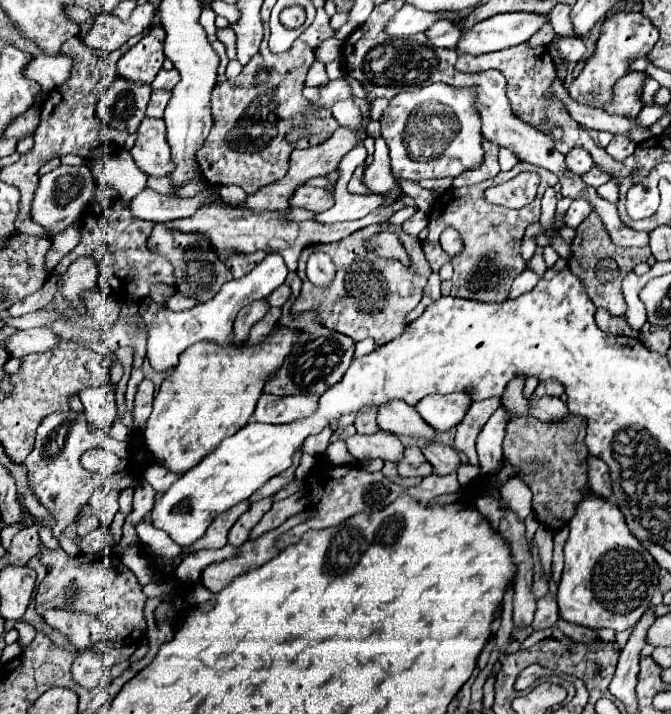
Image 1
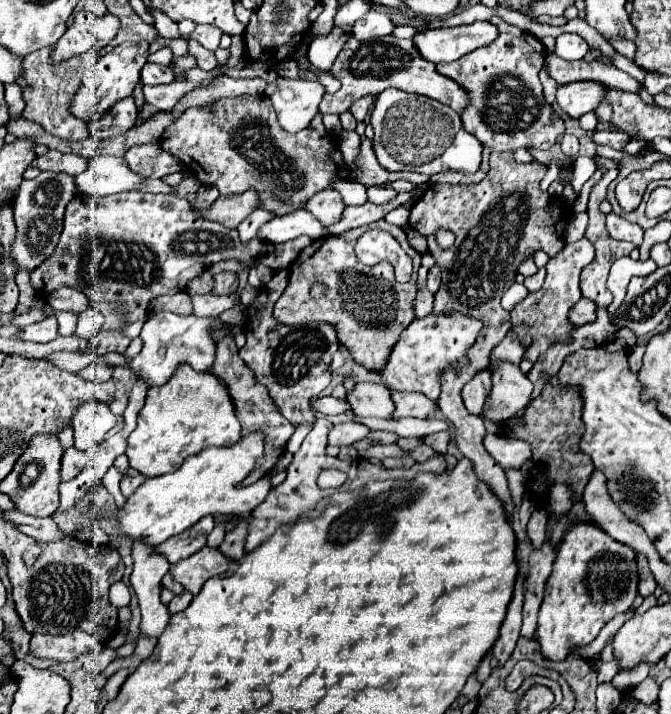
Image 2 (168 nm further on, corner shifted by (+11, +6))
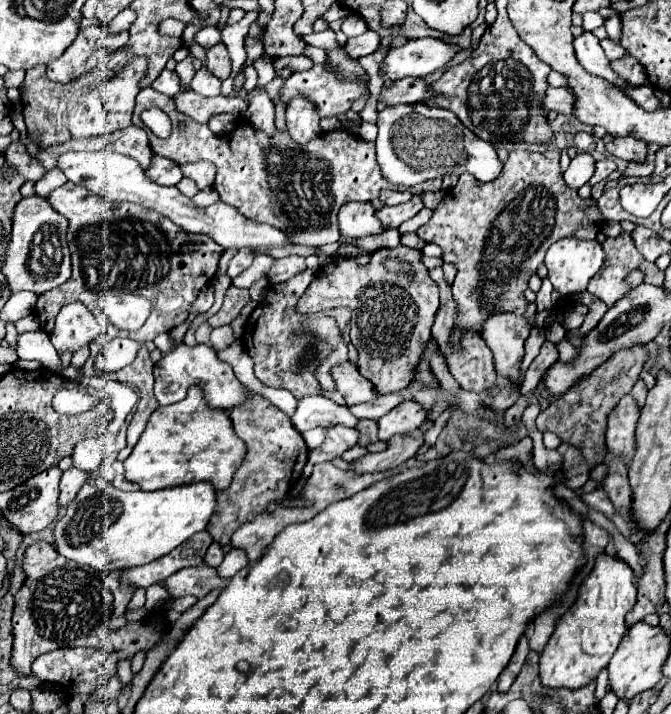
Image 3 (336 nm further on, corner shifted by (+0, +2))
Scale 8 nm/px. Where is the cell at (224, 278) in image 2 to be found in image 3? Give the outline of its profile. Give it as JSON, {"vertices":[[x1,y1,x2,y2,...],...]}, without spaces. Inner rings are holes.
{"vertices":[[229,286,229,290,227,290,227,294,225,294,225,302,223,302,221,310,219,310,215,316,211,316,211,318,207,320,207,322,209,322,209,326,211,326,211,328,221,328,221,326,231,324,231,322,239,316,241,308,243,308,249,300,251,300,251,298,249,298,249,290]]}

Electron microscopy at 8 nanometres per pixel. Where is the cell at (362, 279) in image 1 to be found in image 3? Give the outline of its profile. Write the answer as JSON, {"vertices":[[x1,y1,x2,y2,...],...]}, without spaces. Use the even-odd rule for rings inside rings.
{"vertices":[[399,246,395,250,377,250,371,254,369,266,357,266,355,260,333,260,325,270,317,274,311,288,307,288,307,292,303,294,303,300,299,300,297,308,301,314,315,314,335,306,347,306,351,310,351,342,359,352,357,368,361,376,373,384,375,392,391,394,407,388,413,380,413,370,421,358,423,344,431,338,431,324,439,308,439,294,433,284,427,284,427,268,421,262,421,252,407,246],[389,256,411,264,411,274,387,270,383,266,383,260]]}

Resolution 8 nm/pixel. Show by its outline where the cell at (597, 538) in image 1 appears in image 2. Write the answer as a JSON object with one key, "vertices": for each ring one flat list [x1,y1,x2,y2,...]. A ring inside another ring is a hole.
{"vertices":[[576,522,568,528,552,574,546,582,544,602,540,608,536,638,542,654,550,660,564,660,572,646,590,644,616,614,626,612,638,596,638,562,636,552,616,542,598,524]]}

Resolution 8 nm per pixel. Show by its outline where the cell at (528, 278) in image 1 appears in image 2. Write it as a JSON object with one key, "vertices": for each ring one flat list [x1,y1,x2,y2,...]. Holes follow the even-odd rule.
{"vertices":[[514,282,514,284,508,288,508,292,502,296,502,308,504,308,504,310,514,308,514,304,518,304,526,294,528,294,526,286,520,284,520,282]]}

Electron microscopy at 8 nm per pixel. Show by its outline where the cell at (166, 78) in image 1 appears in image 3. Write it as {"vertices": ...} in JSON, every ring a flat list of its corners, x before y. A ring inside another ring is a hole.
{"vertices":[[163,70,155,82,151,84,153,90,165,94,165,96,175,96,179,92,179,76,177,72,171,72,171,70]]}

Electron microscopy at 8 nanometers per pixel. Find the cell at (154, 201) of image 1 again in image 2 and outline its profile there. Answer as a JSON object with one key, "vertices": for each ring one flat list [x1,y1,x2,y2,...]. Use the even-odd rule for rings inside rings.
{"vertices":[[252,188,242,192,242,194,220,196,218,200,212,202,212,206,208,210,198,210,194,206,194,202,190,202,190,210,196,216,208,218,208,220,216,220,216,222,222,222,224,226,232,226,232,228,236,228,258,206,260,206,260,196]]}

